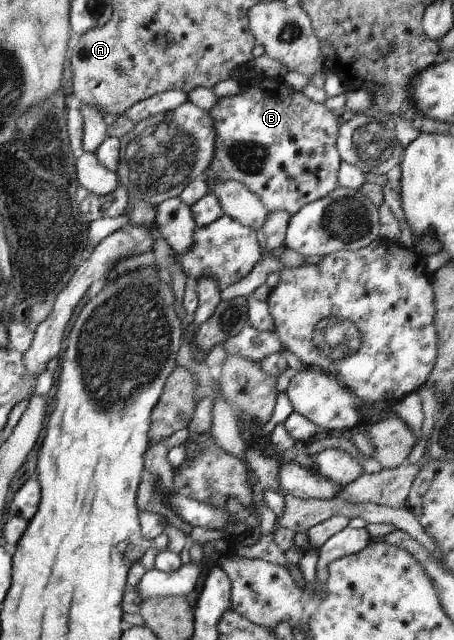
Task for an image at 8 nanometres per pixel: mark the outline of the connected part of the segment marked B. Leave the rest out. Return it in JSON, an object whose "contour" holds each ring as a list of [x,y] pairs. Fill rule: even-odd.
{"contour":[[[255,74],[243,79],[240,85],[238,93],[219,98],[209,110],[215,122],[216,152],[206,170],[207,182],[242,182],[261,198],[267,213],[287,211],[290,215],[299,213],[305,205],[337,188],[342,164],[339,148],[335,148],[339,124],[325,105],[311,102],[305,94],[291,89],[280,77]]]}

